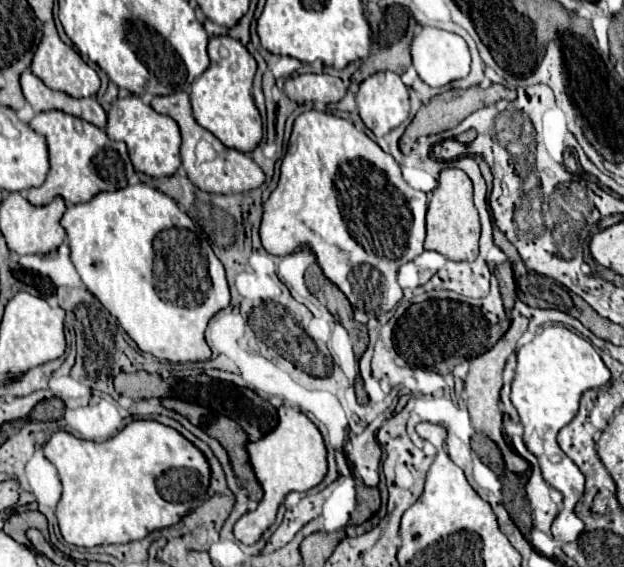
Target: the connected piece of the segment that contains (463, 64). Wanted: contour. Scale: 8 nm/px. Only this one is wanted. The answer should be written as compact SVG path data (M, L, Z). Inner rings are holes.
M433 26L423 28L421 34L413 38L411 58L413 58L413 68L417 70L419 78L433 88L441 88L453 80L465 78L469 74L469 64L471 64L471 56L469 56L469 48L465 40L457 34L451 34Z

